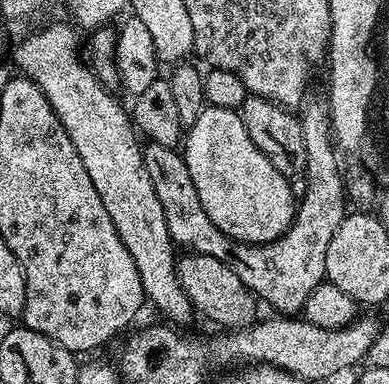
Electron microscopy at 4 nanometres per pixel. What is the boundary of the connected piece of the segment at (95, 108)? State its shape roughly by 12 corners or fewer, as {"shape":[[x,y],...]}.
{"shape":[[67,21],[16,66],[66,128],[134,268],[169,318],[194,311],[126,106]]}

